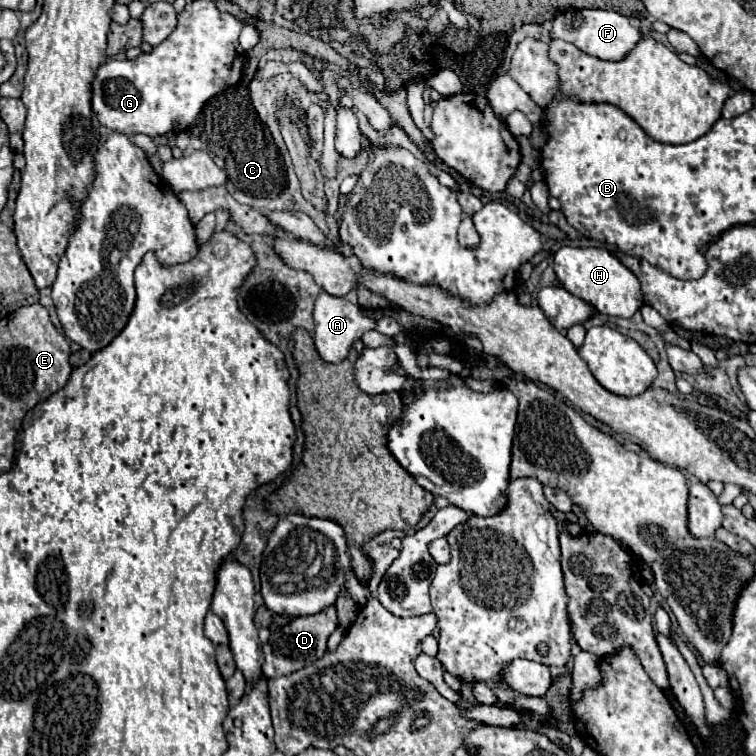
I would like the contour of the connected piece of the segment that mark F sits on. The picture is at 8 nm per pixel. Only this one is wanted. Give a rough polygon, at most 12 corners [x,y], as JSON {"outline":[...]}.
{"outline":[[567,9],[551,39],[621,61],[641,41],[629,17]]}

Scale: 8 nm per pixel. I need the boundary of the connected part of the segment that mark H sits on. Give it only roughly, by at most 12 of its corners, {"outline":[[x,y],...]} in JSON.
{"outline":[[561,247],[559,283],[599,313],[633,317],[639,279],[607,249]]}

